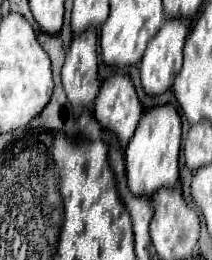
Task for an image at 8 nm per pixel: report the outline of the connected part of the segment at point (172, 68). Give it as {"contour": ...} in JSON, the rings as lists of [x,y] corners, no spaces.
{"contour":[[[170,18],[148,42],[140,60],[140,76],[146,94],[166,92],[182,68],[182,48],[188,34],[186,20]]]}

